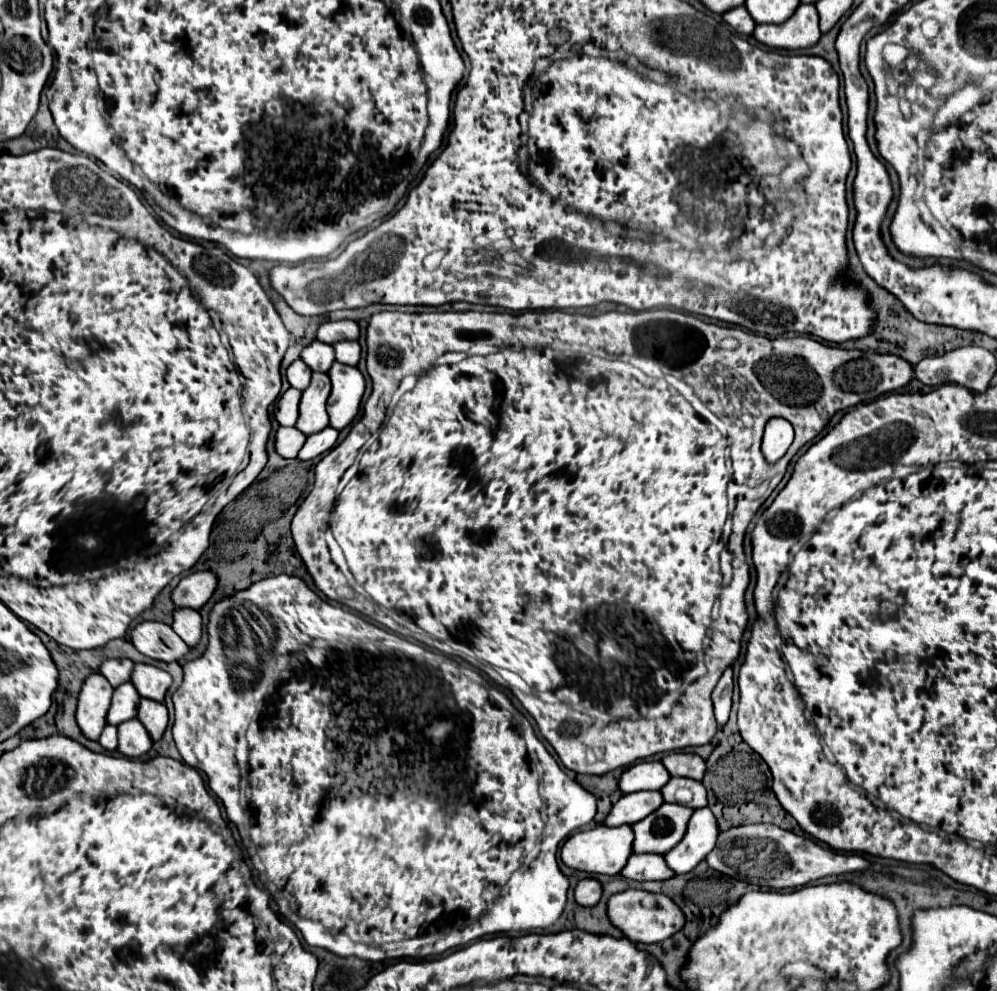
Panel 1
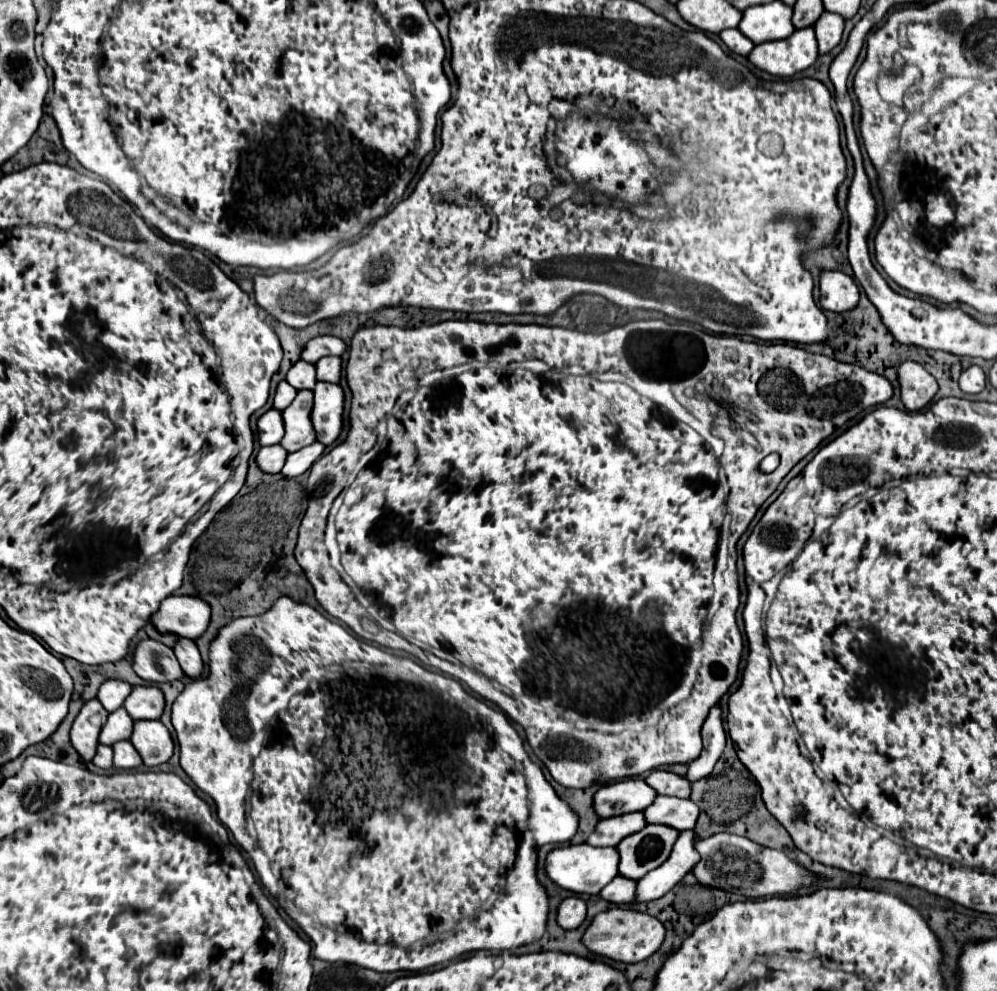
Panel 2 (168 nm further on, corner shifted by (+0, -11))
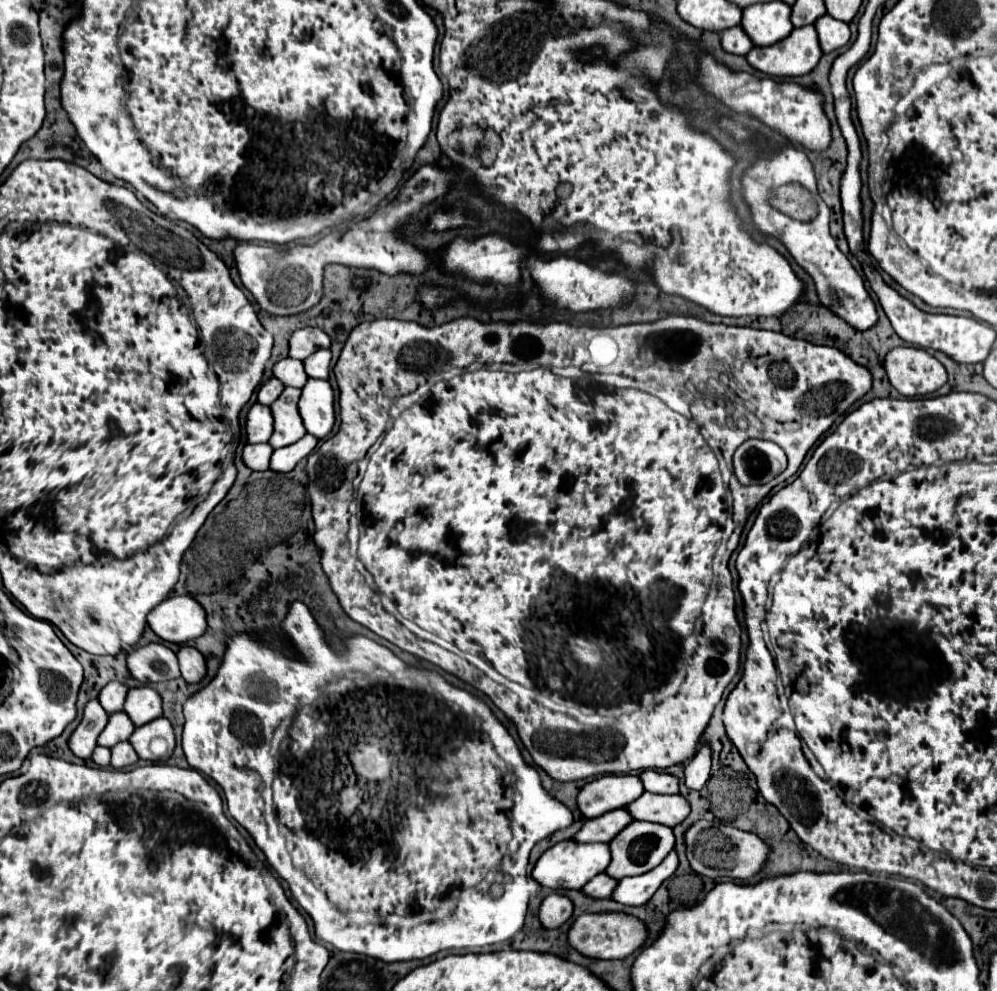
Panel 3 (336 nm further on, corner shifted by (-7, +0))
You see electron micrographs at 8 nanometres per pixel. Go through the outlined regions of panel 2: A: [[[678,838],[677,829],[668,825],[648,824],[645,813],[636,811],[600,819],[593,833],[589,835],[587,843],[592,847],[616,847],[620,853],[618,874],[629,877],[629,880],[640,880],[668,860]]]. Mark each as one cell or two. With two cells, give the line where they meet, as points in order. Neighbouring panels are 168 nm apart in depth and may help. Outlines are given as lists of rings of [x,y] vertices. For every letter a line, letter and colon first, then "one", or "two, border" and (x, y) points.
A: two, border (648, 824), (638, 831), (628, 834), (615, 846)

